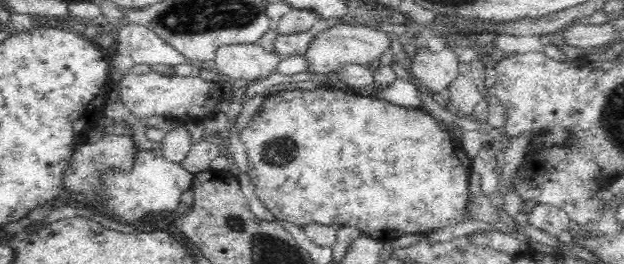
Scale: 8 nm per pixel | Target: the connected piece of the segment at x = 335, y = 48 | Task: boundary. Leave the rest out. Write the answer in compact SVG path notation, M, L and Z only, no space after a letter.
M352 21L341 23L316 35L305 54L309 71L315 74L327 74L339 70L345 64L366 65L379 59L381 54L391 47L391 40L386 32L371 29L366 25L354 24Z

